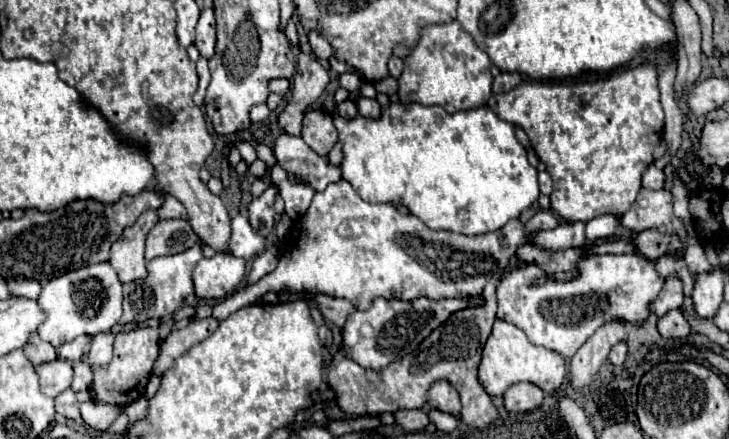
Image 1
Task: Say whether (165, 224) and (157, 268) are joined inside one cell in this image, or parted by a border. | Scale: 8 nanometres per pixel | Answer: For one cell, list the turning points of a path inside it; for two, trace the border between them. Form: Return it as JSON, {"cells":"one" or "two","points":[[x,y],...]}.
{"cells":"two","points":[[147,260],[183,253],[197,245],[200,241]]}

